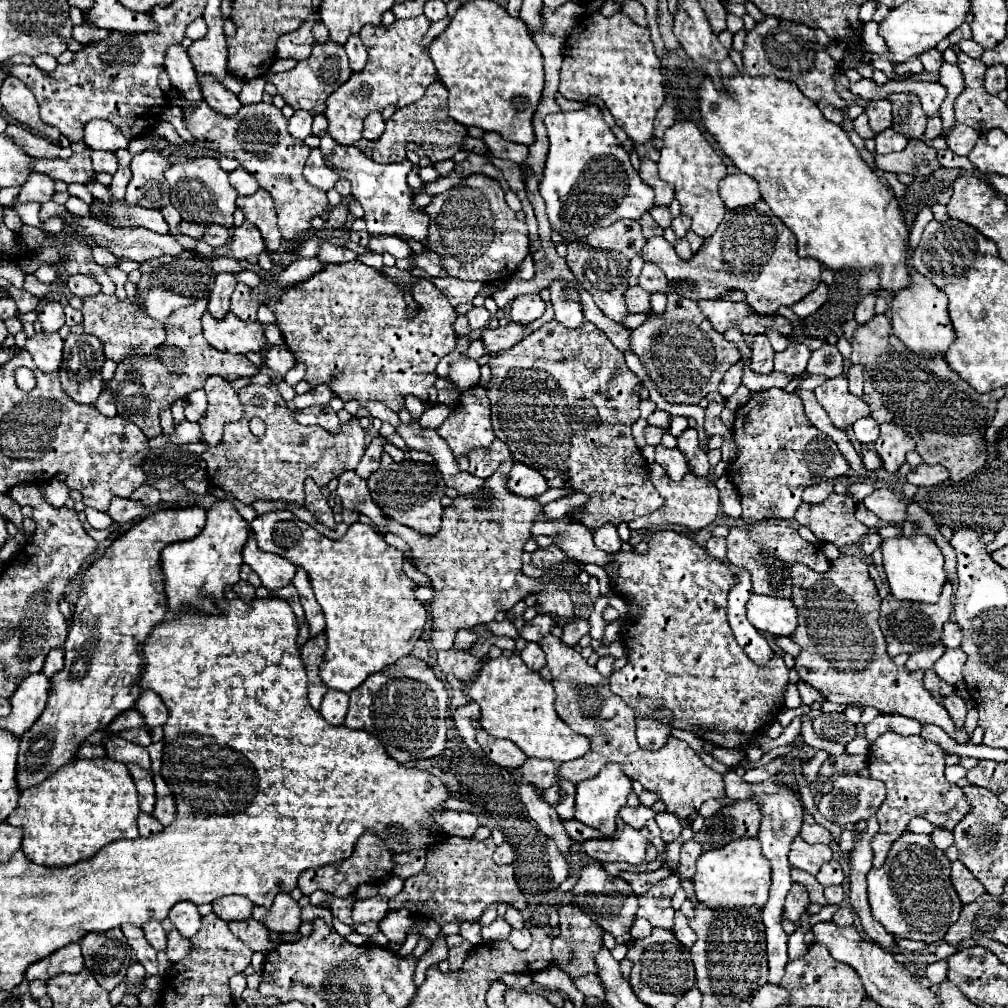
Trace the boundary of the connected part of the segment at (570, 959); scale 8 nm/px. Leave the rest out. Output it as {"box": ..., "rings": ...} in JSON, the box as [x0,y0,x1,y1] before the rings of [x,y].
{"box":[552,902,604,978],"rings":[[[562,902],[558,914],[560,914],[560,934],[552,942],[554,964],[560,970],[564,970],[570,978],[580,978],[580,976],[590,974],[590,972],[596,974],[598,972],[596,954],[604,948],[604,942],[602,942],[604,930],[586,912],[572,906],[570,902]]]}

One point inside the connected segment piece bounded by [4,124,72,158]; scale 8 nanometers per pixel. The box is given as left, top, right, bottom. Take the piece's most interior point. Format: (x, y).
(35, 146)

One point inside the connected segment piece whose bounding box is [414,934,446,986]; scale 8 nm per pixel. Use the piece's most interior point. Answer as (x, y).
(434, 954)

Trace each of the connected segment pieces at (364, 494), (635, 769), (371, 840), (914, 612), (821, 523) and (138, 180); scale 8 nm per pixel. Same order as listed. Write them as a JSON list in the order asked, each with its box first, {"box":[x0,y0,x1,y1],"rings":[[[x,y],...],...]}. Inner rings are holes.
[{"box":[336,470,390,534],"rings":[[[346,470],[346,472],[340,474],[336,494],[342,498],[342,506],[346,510],[356,510],[356,512],[366,514],[376,524],[378,532],[388,534],[388,520],[390,518],[384,516],[382,510],[372,502],[366,480],[362,480],[356,472]]]},{"box":[540,634,724,818],"rings":[[[552,634],[546,636],[540,646],[552,672],[552,686],[556,690],[554,706],[558,716],[562,716],[562,720],[572,730],[588,736],[592,744],[590,752],[584,754],[584,758],[576,758],[560,766],[558,772],[564,780],[578,784],[582,780],[594,778],[606,764],[618,762],[630,780],[638,780],[646,790],[658,794],[660,800],[666,804],[666,810],[676,814],[678,818],[690,818],[700,810],[706,800],[724,796],[722,774],[708,768],[686,742],[670,736],[666,746],[660,750],[638,748],[632,708],[628,708],[622,698],[610,690],[608,680],[594,666],[590,666],[580,656],[580,652],[562,644]]]},{"box":[298,832,392,898],"rings":[[[366,832],[366,836],[360,838],[360,844],[356,844],[356,852],[348,860],[334,864],[334,866],[324,866],[318,870],[302,872],[298,878],[298,888],[306,896],[310,896],[314,890],[326,890],[338,898],[348,898],[348,896],[354,896],[354,892],[360,884],[378,882],[384,876],[388,876],[390,872],[392,872],[392,852],[388,852],[384,848],[384,844],[380,844],[380,838],[372,836],[372,832]]]},{"box":[880,582,954,656],"rings":[[[946,582],[942,588],[942,594],[940,594],[940,600],[936,604],[904,602],[904,600],[896,600],[894,596],[886,596],[882,600],[882,608],[880,608],[880,628],[882,628],[886,642],[888,642],[888,654],[890,656],[898,656],[902,652],[914,654],[914,652],[920,652],[924,648],[938,646],[942,626],[950,620],[952,610],[954,610],[952,594],[954,594],[952,584]]]},{"box":[794,492,870,548],"rings":[[[832,492],[820,504],[802,502],[794,520],[802,526],[808,526],[818,540],[842,548],[860,542],[870,532],[868,526],[856,520],[854,512],[856,502],[850,496]]]},{"box":[126,150,170,210],"rings":[[[144,150],[142,154],[132,158],[130,170],[132,180],[126,186],[126,202],[140,204],[144,208],[160,210],[170,204],[170,188],[168,180],[164,178],[166,168],[170,162],[160,156],[156,150]]]}]

